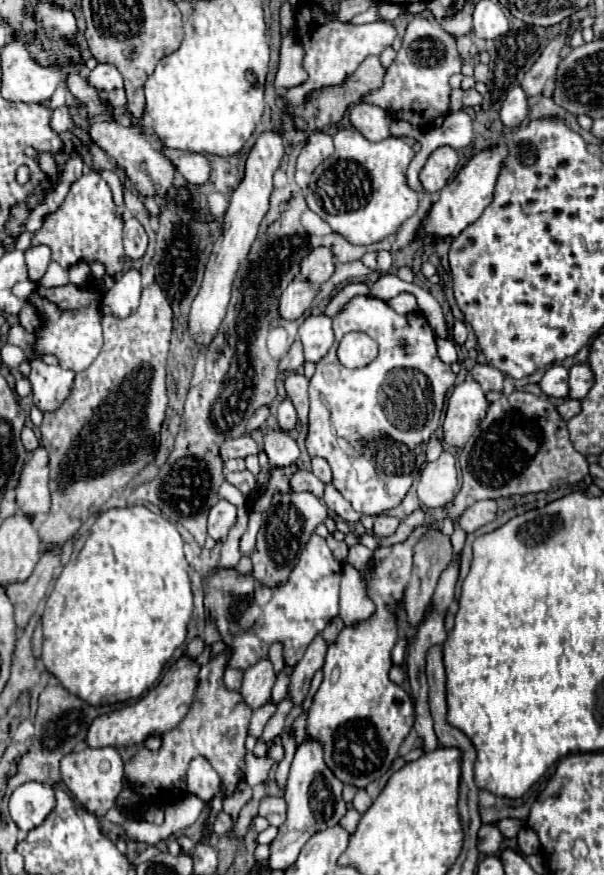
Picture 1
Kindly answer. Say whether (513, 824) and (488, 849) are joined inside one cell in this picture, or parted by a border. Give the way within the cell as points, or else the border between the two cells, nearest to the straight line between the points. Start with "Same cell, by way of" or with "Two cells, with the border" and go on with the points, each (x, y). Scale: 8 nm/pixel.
Two cells, with the border (496, 823), (499, 826), (501, 833), (503, 833), (503, 835), (506, 837), (506, 841)

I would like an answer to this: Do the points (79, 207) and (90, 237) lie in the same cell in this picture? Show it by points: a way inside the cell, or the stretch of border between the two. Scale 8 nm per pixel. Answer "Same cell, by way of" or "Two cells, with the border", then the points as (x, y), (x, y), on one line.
Same cell, by way of (86, 213)

